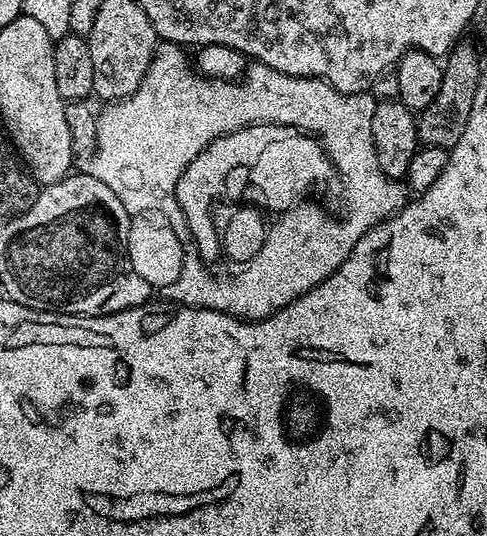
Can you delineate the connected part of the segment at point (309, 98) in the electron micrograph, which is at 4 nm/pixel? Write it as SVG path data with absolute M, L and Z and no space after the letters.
M166 41L160 42L155 49L155 58L148 67L147 75L137 85L137 89L127 99L120 99L118 102L112 102L110 105L104 106L104 111L98 116L99 124L97 125L97 145L95 146L94 155L90 156L89 173L93 177L97 177L97 181L105 181L105 185L109 185L109 189L113 189L113 193L117 193L117 197L121 197L121 205L125 205L125 209L130 211L132 216L139 215L143 212L169 213L170 218L174 220L174 227L179 236L187 235L187 223L183 219L181 209L177 205L177 197L175 196L175 178L179 175L179 171L183 169L183 165L188 160L196 162L199 157L199 149L207 143L207 139L211 136L218 135L219 132L228 135L241 129L240 124L248 122L252 127L254 123L279 123L283 127L298 127L300 131L306 131L308 135L314 135L318 142L322 143L324 151L327 156L331 158L332 168L336 172L343 174L343 191L347 194L347 212L344 213L340 219L334 219L331 215L326 215L317 204L312 201L304 201L295 204L294 207L289 208L288 211L282 212L278 216L276 223L272 222L267 228L267 236L265 237L265 245L261 245L261 253L257 253L257 257L253 257L251 263L246 264L242 269L236 273L232 279L218 279L217 276L211 272L212 268L203 262L203 258L197 253L197 245L193 242L184 242L184 268L181 269L181 275L174 281L173 285L169 285L165 290L165 295L170 302L178 303L185 307L200 307L201 309L213 309L220 311L226 315L235 315L239 319L254 321L257 319L267 319L273 313L277 313L285 305L289 305L293 301L300 299L305 293L309 293L309 289L313 289L317 285L321 285L321 281L325 281L335 272L338 267L343 264L345 257L349 257L349 253L353 253L353 245L357 245L357 241L361 241L361 237L365 233L369 233L369 229L373 229L379 223L384 223L391 215L396 215L403 206L409 201L409 188L406 182L396 181L390 179L381 171L381 165L377 161L377 149L373 141L373 109L376 105L376 99L370 93L360 93L357 95L346 95L337 89L333 89L333 85L329 85L323 79L310 79L309 77L293 77L289 73L279 73L277 69L269 69L269 65L264 63L252 62L246 68L245 74L238 81L229 79L209 79L200 77L197 74L196 68L193 66L192 60L189 58L188 52L184 50L180 44L168 43Z

